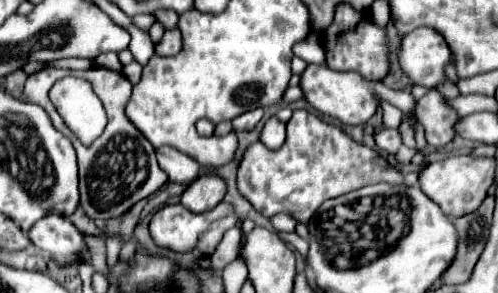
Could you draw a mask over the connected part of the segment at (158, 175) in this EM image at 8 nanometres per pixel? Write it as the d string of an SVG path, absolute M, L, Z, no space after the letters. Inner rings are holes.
M91 67L87 71L43 69L43 71L37 71L37 73L29 75L29 79L25 83L25 99L31 101L31 103L37 103L39 107L43 107L47 111L53 127L59 133L63 133L73 143L73 147L77 151L81 207L85 209L85 213L91 219L121 217L135 203L139 203L141 199L153 195L157 189L161 189L167 183L167 175L157 165L153 145L141 135L141 131L137 131L137 127L133 127L133 123L129 123L129 119L125 119L125 103L129 101L129 95L131 95L129 79L123 73L117 73L117 71L111 71L111 69L103 69L103 67ZM67 75L87 79L93 85L95 95L103 101L105 111L107 111L109 123L107 123L103 135L91 147L85 147L69 131L69 127L63 123L63 119L59 117L59 113L55 111L55 107L53 107L53 103L49 99L49 89L53 87L53 83L63 79L63 77L67 77Z

